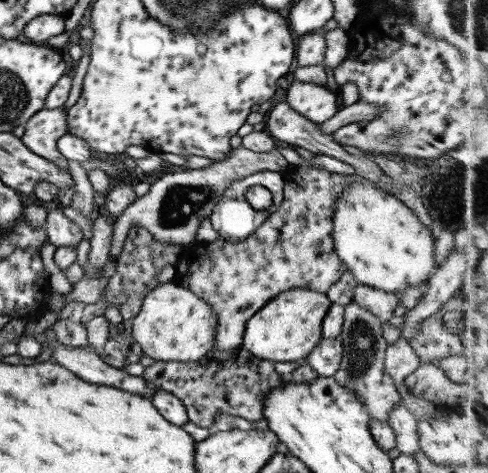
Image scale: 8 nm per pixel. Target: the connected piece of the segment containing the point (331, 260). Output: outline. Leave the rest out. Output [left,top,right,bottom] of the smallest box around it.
[174,147,368,350]

